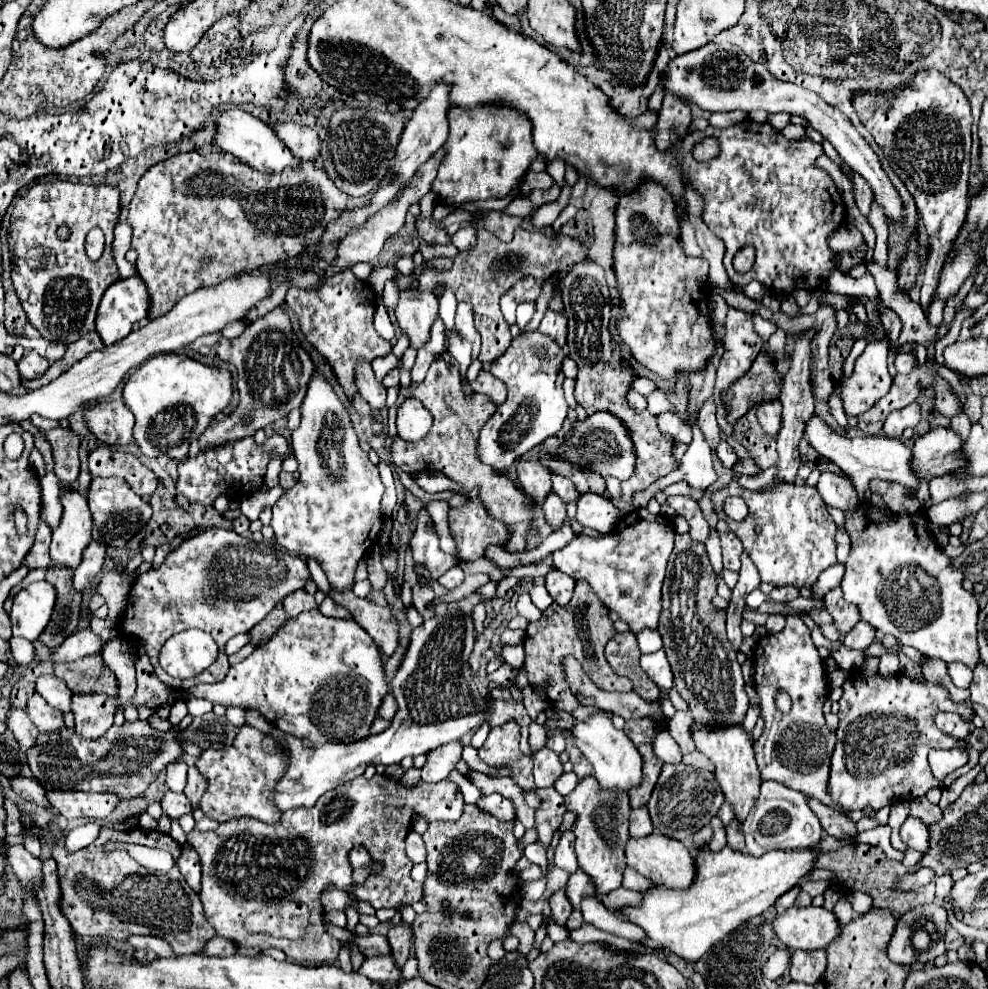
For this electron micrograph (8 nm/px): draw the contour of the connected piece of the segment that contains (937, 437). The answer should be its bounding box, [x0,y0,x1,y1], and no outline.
[912,426,964,506]

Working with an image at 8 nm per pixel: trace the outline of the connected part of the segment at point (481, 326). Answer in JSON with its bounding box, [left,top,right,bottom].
[418,228,588,362]

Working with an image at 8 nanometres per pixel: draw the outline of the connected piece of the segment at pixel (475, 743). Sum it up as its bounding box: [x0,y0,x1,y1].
[471,722,491,749]

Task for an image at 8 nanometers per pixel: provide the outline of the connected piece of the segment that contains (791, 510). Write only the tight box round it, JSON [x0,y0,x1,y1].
[712,476,836,588]

